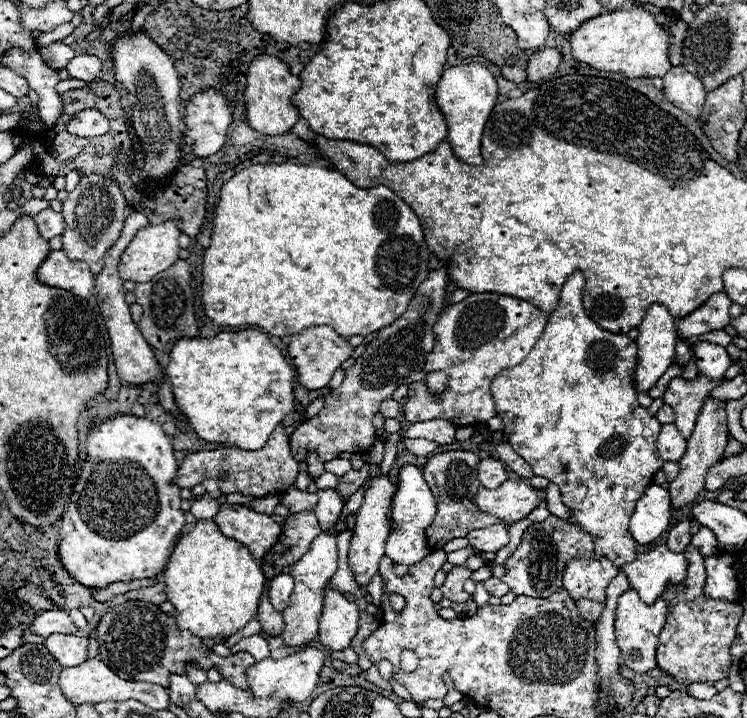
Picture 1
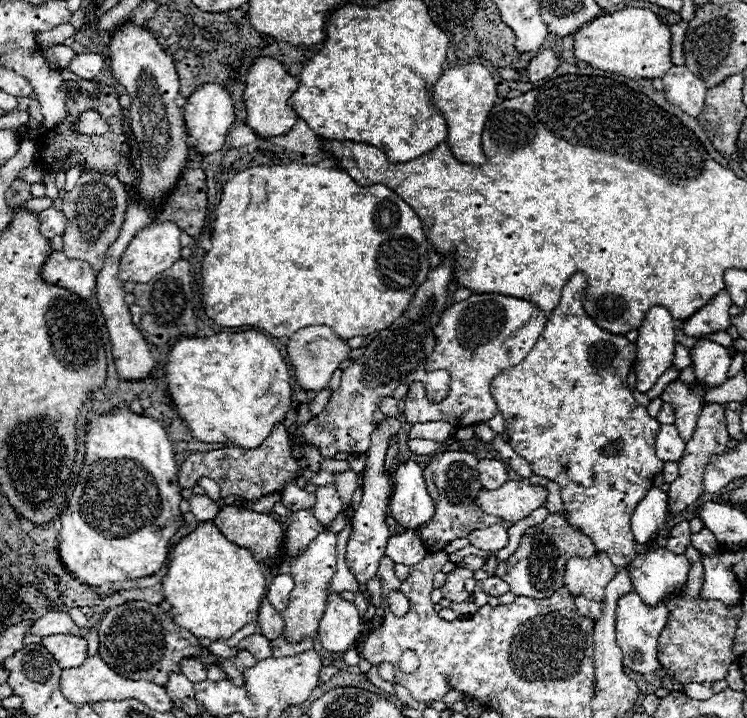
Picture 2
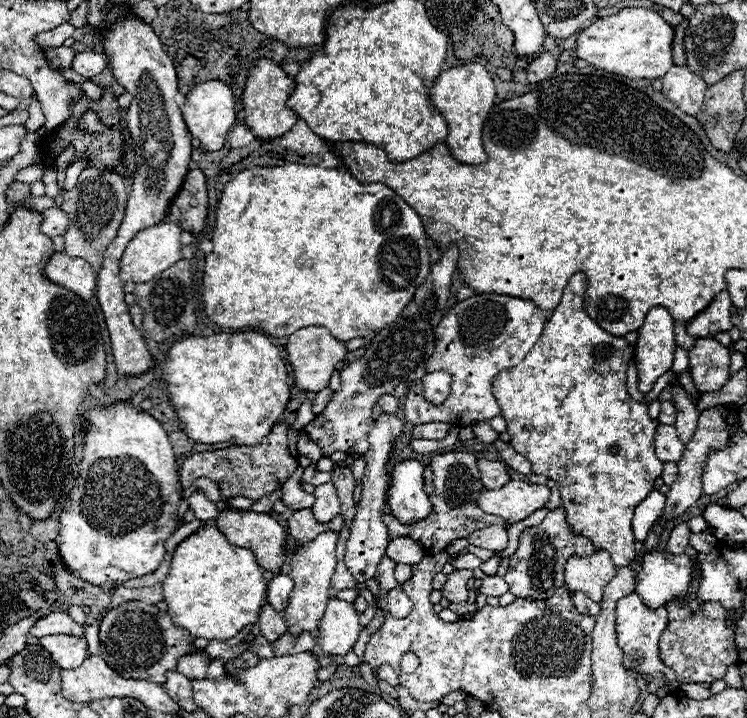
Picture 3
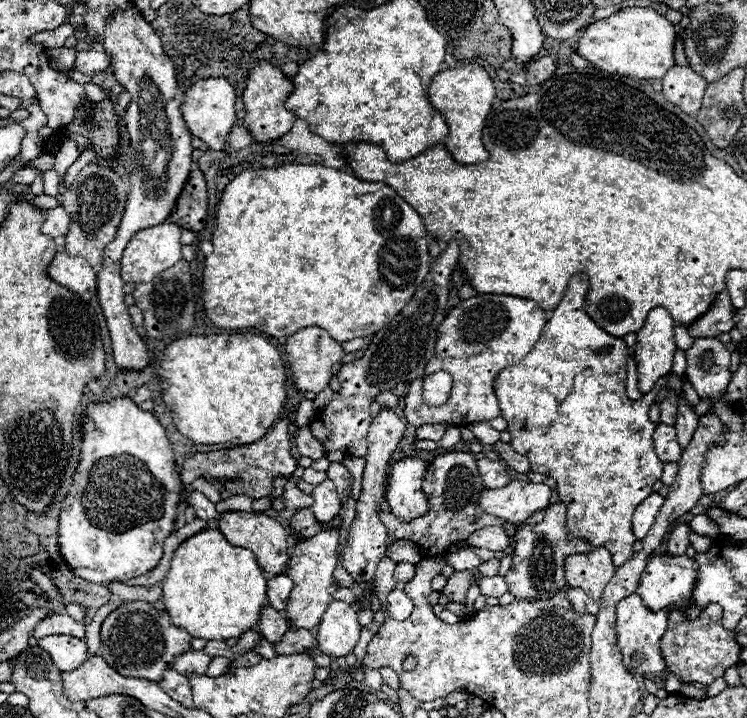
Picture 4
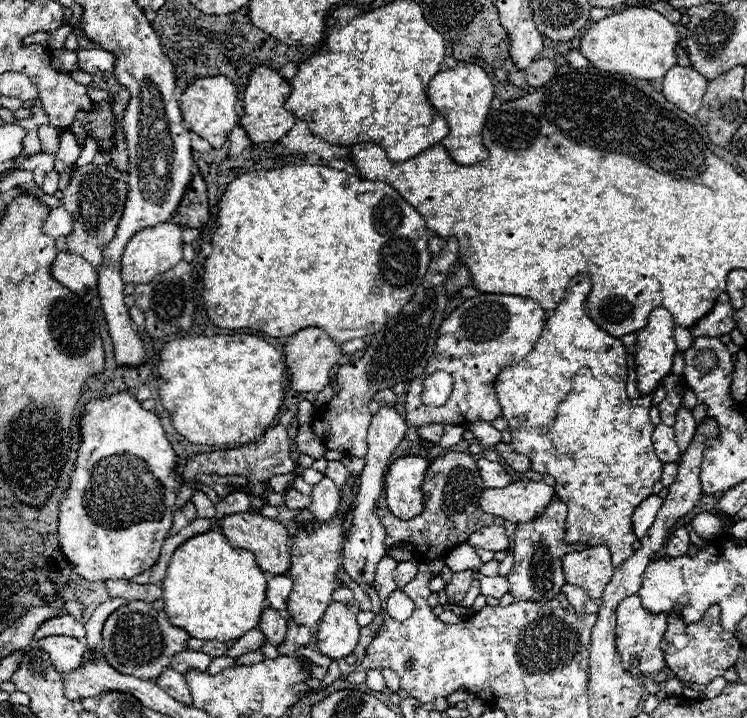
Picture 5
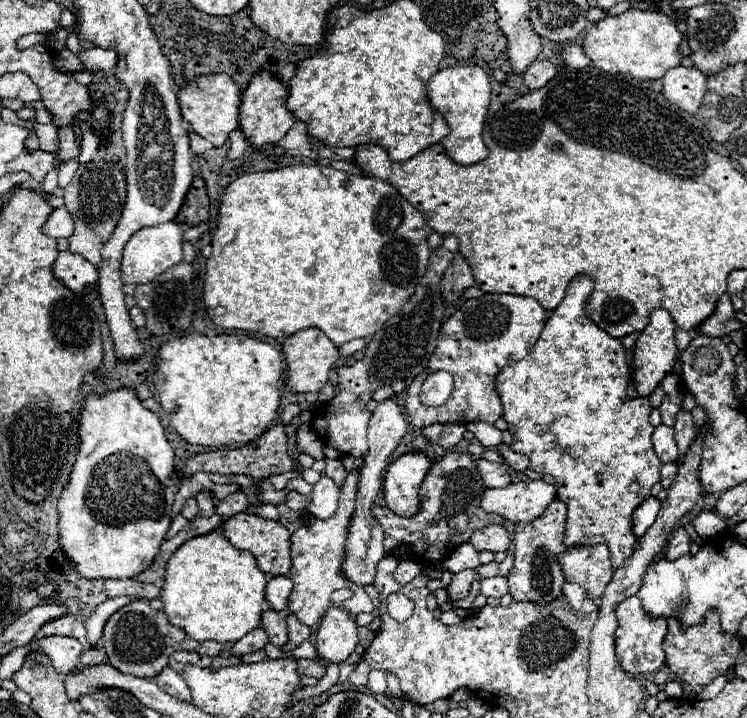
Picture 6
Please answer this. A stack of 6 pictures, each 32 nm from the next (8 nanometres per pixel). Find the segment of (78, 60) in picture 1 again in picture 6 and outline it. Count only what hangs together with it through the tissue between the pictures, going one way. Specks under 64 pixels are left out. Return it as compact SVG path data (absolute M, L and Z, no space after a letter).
M90 48L90 50L82 50L78 54L78 58L82 60L82 64L86 66L86 70L104 70L104 72L110 72L116 68L116 62L118 62L118 54L116 50L112 48Z

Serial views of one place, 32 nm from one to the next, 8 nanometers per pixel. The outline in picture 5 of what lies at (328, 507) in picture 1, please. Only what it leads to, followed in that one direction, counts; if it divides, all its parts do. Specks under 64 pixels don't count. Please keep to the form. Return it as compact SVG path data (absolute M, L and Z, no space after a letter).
M324 476L318 484L314 484L310 496L312 496L312 504L308 506L308 510L314 514L316 520L328 520L336 514L340 504L340 492L330 478Z

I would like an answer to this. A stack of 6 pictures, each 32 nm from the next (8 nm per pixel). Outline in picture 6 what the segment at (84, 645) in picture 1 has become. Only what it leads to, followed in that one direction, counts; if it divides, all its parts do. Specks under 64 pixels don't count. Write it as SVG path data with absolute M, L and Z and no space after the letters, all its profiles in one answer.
M46 636L38 640L40 652L46 654L58 674L68 674L76 668L78 656L84 650L84 644L80 640L68 638L68 636Z

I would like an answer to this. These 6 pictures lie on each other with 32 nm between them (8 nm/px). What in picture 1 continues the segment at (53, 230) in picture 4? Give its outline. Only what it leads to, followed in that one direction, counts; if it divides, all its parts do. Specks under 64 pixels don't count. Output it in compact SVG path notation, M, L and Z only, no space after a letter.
M46 208L42 212L38 212L36 216L36 222L38 222L38 228L40 228L40 234L50 240L54 236L60 236L64 232L64 218L60 212L54 212L52 208Z

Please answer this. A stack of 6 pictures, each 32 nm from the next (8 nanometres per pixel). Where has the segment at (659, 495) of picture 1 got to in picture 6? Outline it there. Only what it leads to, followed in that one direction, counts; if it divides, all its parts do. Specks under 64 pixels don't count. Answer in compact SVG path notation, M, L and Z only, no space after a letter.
M656 498L646 500L646 504L640 504L634 512L634 534L636 538L640 538L646 534L646 530L652 526L652 522L656 520L660 510L660 502Z

